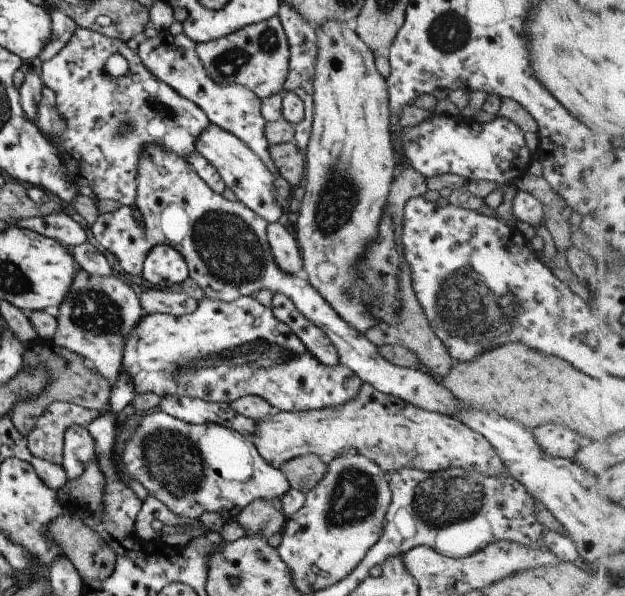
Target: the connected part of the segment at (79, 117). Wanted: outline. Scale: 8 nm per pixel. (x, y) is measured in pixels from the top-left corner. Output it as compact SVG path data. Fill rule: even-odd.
M75 29L66 46L54 58L43 61L41 65L41 79L46 87L54 91L56 106L67 124L60 137L50 140L57 146L67 168L67 175L79 194L88 196L96 203L110 198L118 200L122 205L132 205L137 195L137 166L141 150L146 145L159 144L186 158L195 149L198 136L211 123L197 104L158 80L140 60L138 53L124 41L102 33ZM112 54L121 54L128 61L126 74L115 77L106 72L106 60Z

